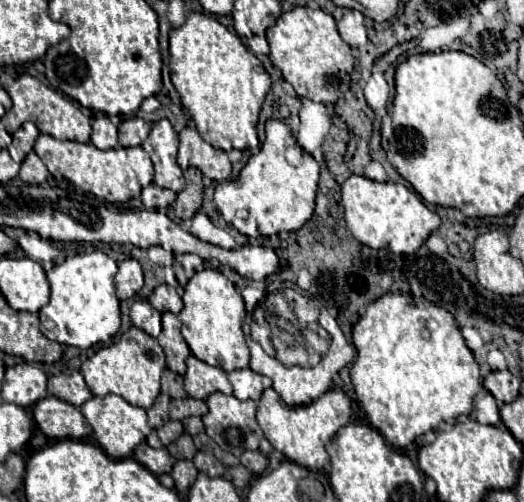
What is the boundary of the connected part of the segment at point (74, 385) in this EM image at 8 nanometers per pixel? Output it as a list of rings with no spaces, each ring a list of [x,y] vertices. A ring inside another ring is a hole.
[[[65,371],[49,379],[49,393],[61,401],[67,401],[75,407],[81,407],[93,395],[85,385],[85,379],[79,371]]]

